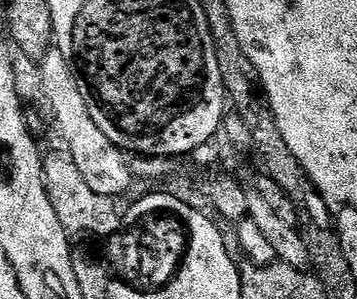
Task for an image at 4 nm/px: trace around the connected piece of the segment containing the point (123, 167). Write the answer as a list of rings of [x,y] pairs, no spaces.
[[[53,48],[40,59],[39,66],[41,86],[49,97],[49,106],[53,109],[54,116],[57,117],[57,126],[65,137],[67,152],[75,160],[79,172],[83,172],[83,178],[87,180],[87,184],[91,184],[91,188],[95,188],[95,192],[114,200],[120,199],[120,194],[127,193],[135,183],[130,159],[126,151],[111,144],[111,140],[107,140],[107,136],[103,136],[103,131],[95,125],[95,120],[91,120],[81,81],[77,79],[72,62],[62,50]]]

